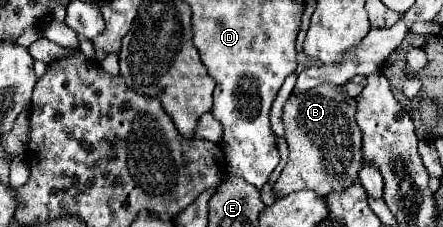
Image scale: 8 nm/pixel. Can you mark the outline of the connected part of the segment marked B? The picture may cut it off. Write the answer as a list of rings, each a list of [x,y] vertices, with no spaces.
[[[322,84],[310,92],[288,98],[282,122],[290,158],[272,186],[278,198],[304,188],[314,190],[318,196],[326,196],[330,192],[342,192],[358,180],[362,168],[362,134],[354,114],[356,100],[342,94],[334,84]]]

